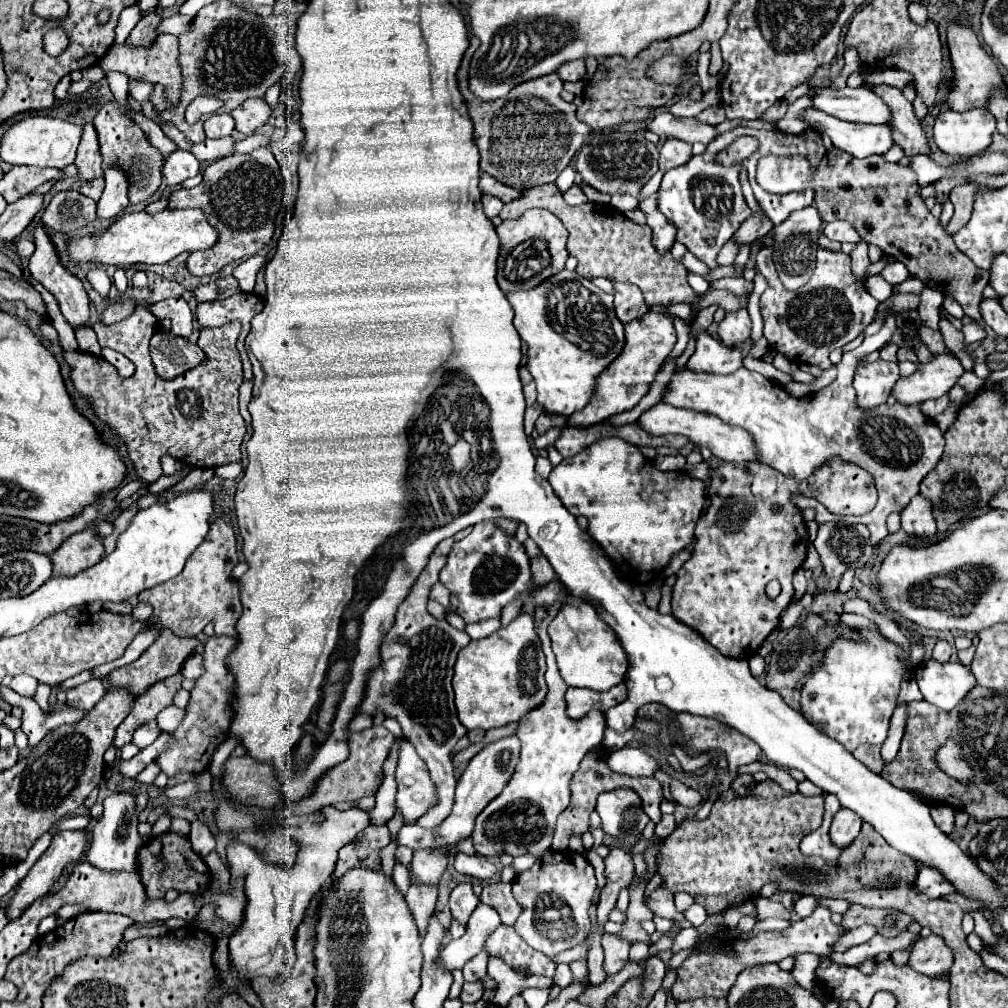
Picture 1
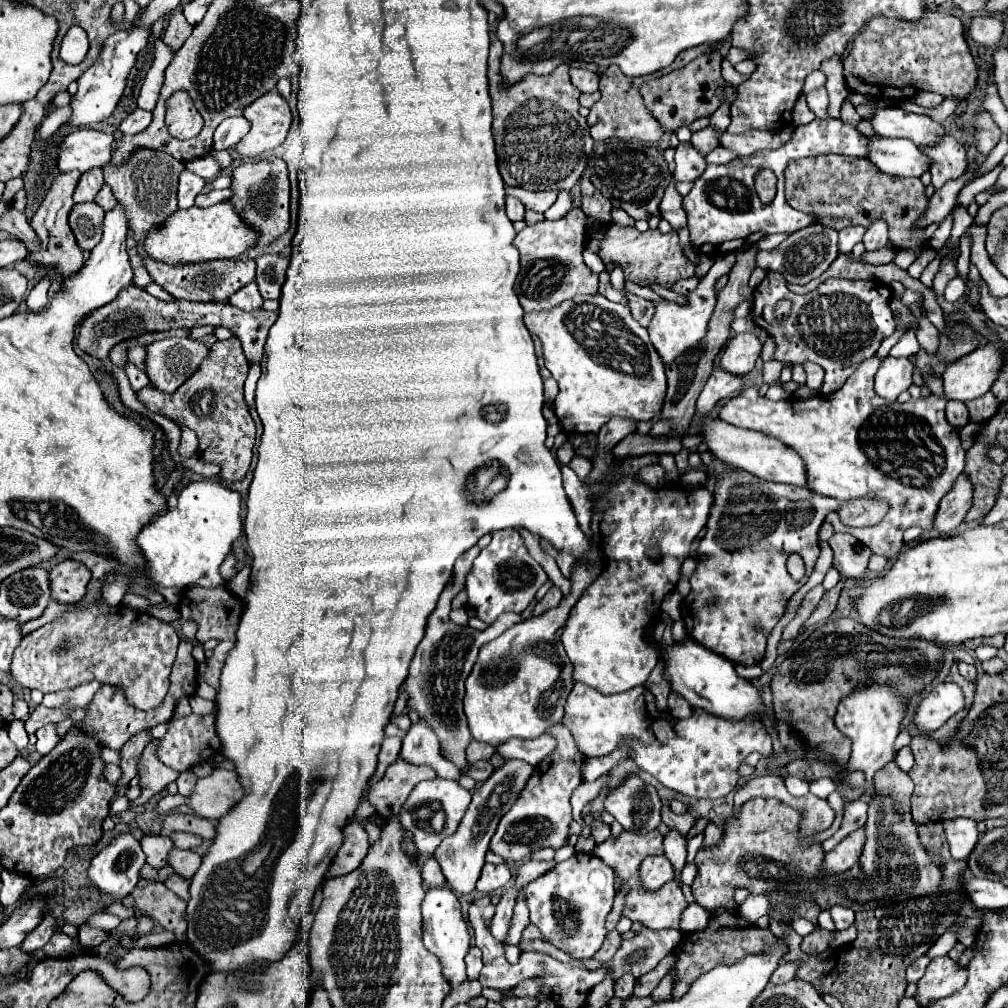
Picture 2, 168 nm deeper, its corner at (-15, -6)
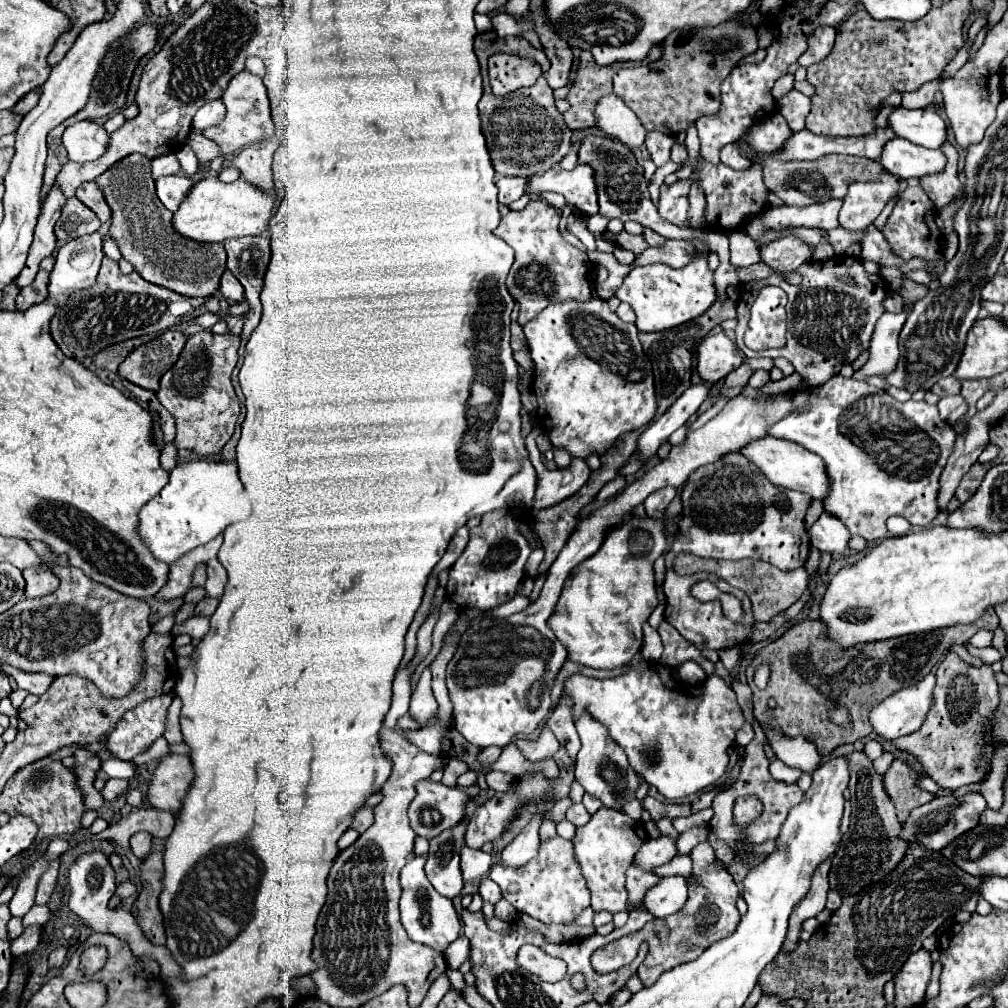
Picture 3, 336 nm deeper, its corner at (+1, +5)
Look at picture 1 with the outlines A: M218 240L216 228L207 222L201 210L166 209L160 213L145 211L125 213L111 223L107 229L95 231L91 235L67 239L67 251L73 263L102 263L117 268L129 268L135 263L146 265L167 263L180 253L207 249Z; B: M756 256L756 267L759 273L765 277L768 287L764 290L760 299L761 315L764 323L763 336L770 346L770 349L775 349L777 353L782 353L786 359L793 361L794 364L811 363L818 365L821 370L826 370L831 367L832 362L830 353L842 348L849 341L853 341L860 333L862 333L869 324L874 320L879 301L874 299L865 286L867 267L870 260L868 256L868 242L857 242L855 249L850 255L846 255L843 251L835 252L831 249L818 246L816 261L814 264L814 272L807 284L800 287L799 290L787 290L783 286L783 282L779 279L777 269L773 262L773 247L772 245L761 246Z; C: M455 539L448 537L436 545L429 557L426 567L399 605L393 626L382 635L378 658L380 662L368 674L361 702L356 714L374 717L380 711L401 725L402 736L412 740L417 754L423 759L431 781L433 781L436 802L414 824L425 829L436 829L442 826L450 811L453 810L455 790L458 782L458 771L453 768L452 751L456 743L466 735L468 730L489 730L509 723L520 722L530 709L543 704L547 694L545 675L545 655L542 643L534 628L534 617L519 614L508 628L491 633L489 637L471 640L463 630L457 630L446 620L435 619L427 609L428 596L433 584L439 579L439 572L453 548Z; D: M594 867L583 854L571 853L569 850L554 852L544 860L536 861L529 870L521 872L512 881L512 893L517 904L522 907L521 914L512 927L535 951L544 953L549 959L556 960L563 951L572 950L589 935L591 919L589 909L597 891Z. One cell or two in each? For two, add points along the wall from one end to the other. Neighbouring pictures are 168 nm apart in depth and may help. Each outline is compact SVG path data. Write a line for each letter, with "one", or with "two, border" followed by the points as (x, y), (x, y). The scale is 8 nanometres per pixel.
A: one
B: two, border (850, 255), (849, 270), (853, 278), (861, 285)
C: two, border (472, 640), (458, 651), (451, 677), (456, 715), (458, 720), (468, 729)
D: one

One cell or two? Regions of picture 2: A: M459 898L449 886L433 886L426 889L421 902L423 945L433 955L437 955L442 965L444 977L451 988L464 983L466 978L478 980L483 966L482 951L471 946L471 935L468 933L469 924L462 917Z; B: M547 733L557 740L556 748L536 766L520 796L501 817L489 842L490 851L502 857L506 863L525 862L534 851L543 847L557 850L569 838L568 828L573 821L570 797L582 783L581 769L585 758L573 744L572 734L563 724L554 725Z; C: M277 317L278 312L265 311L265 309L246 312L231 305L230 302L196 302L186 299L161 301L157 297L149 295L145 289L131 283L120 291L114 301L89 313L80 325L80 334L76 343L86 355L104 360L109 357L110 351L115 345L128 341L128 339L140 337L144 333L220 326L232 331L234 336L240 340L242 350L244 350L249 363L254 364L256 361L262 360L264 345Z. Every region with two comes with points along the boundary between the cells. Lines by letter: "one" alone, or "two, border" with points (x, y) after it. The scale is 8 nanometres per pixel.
A: two, border (471, 946), (464, 958), (465, 975), (467, 977)
B: one
C: one

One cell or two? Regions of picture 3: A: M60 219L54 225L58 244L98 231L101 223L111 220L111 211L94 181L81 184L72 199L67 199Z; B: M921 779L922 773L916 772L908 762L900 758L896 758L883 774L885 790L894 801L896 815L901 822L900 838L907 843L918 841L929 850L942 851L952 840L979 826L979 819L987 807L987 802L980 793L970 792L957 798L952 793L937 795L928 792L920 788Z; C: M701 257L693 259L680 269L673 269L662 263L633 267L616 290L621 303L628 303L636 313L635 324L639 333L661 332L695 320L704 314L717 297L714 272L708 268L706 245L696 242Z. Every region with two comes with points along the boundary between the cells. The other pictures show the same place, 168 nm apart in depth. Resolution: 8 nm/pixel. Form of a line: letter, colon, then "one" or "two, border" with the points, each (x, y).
A: two, border (74, 195), (89, 209), (101, 222)
B: two, border (937, 796), (916, 807), (907, 816), (903, 824)
C: one

